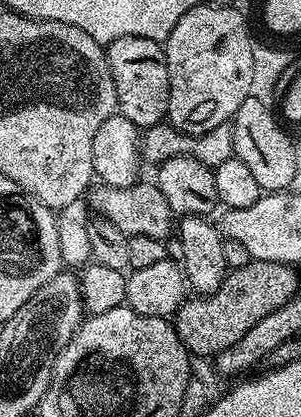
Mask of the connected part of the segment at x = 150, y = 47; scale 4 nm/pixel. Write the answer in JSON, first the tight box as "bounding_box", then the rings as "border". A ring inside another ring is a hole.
{"bounding_box":[105,37,170,129],"border":[[[120,37],[108,44],[105,53],[116,87],[120,114],[128,117],[128,121],[132,121],[132,125],[136,125],[139,129],[159,126],[167,118],[170,92],[163,44],[159,40],[144,37]]]}

